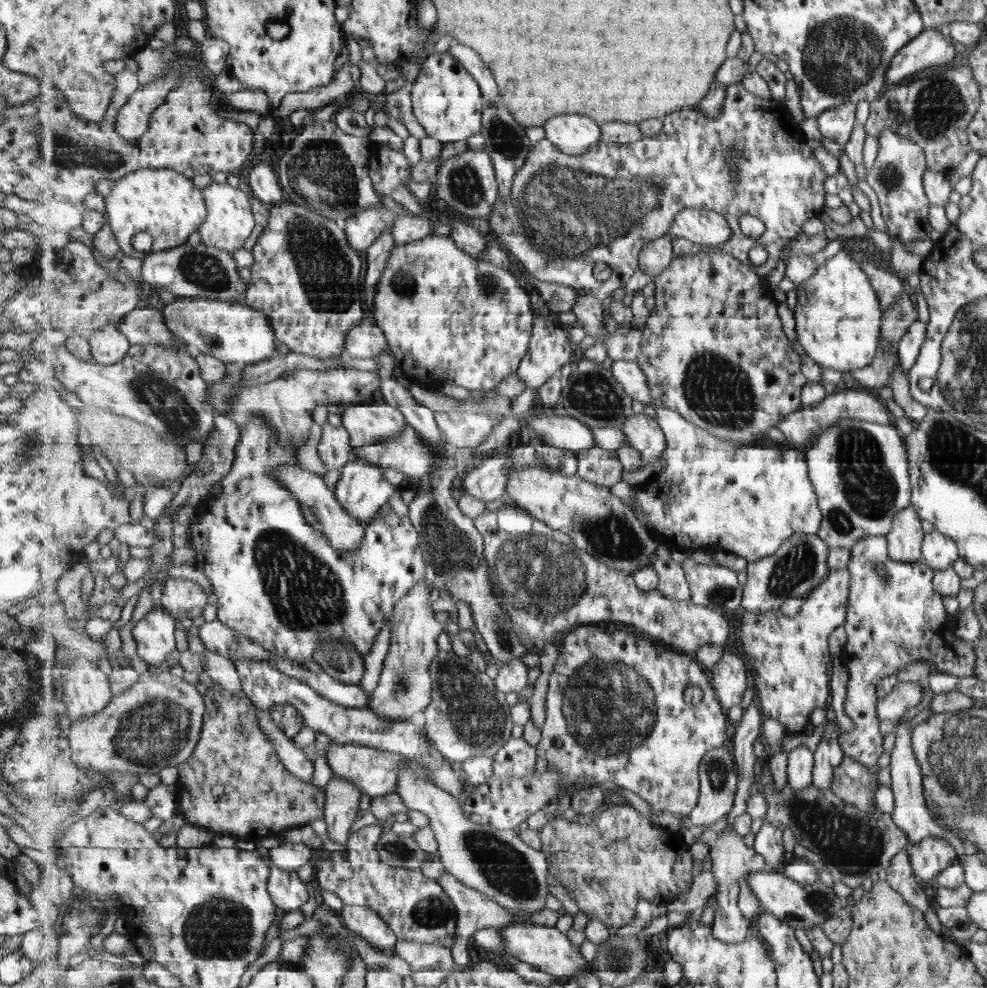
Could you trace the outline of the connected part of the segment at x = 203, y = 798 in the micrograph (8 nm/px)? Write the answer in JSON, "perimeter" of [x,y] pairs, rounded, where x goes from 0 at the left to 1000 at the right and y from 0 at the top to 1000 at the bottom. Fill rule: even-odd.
{"perimeter":[[[216,690],[216,693],[210,696],[207,709],[210,719],[201,756],[193,769],[180,777],[181,825],[185,826],[190,834],[238,849],[260,850],[265,847],[282,846],[293,839],[311,837],[319,830],[328,829],[329,798],[325,800],[319,794],[299,787],[287,775],[281,765],[281,758],[275,753],[274,745],[266,741],[261,728],[261,716],[248,699],[237,701]]]}

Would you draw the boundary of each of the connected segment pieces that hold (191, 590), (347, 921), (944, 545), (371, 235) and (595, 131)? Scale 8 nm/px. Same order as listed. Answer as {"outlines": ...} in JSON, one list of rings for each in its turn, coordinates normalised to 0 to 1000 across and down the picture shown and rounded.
{"outlines":[[[[173,584],[164,590],[162,609],[165,615],[181,627],[204,623],[210,613],[210,601],[200,589]]],[[[348,915],[344,927],[350,937],[381,960],[399,963],[404,952],[403,947],[381,921],[371,917]]],[[[947,536],[935,544],[933,569],[950,578],[964,574],[969,566],[971,566],[970,551],[964,544],[955,543],[955,539]]],[[[392,210],[367,213],[364,217],[350,223],[349,229],[356,249],[364,256],[370,257],[373,251],[402,222],[402,218]]],[[[572,115],[556,121],[550,128],[553,140],[570,154],[587,157],[610,142],[610,127],[597,117]]]]}

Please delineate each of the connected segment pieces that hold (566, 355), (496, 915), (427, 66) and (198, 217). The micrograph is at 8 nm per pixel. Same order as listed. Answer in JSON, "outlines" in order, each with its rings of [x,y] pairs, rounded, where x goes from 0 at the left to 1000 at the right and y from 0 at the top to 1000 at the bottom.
{"outlines":[[[[542,324],[542,344],[538,344],[538,356],[528,364],[522,377],[535,392],[545,394],[579,364],[581,347],[576,338],[568,332],[558,332],[552,324]]],[[[457,884],[447,886],[443,893],[449,897],[451,904],[458,910],[458,913],[464,920],[464,945],[462,945],[462,954],[458,960],[458,967],[462,974],[462,980],[471,982],[472,978],[477,976],[477,966],[475,966],[475,951],[480,949],[480,945],[490,939],[508,939],[513,938],[521,930],[521,922],[515,921],[506,914],[499,912],[495,907],[476,899],[465,893],[466,891]]],[[[454,52],[436,55],[427,65],[426,74],[415,90],[419,114],[435,139],[448,145],[467,144],[488,134],[489,110],[493,107],[488,89]]],[[[148,170],[113,184],[111,195],[106,200],[106,214],[120,246],[127,258],[142,259],[135,249],[135,239],[141,235],[150,235],[154,240],[153,255],[168,254],[189,245],[189,241],[201,235],[211,220],[211,209],[207,194],[198,188],[194,179],[169,170]]]]}

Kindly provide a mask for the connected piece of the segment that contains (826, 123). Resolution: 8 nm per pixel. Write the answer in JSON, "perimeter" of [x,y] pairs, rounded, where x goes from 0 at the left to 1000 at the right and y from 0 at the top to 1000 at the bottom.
{"perimeter":[[[859,103],[833,113],[829,117],[832,136],[851,147],[858,146],[867,128],[866,111],[868,111],[866,104]]]}

